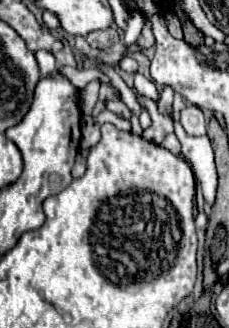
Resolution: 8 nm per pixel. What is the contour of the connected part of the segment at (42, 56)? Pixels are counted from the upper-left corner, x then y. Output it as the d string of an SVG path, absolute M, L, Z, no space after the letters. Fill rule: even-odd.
M37 50L35 52L35 58L37 58L37 64L39 64L39 70L41 74L51 74L55 68L57 68L57 62L55 62L55 56L47 50Z

